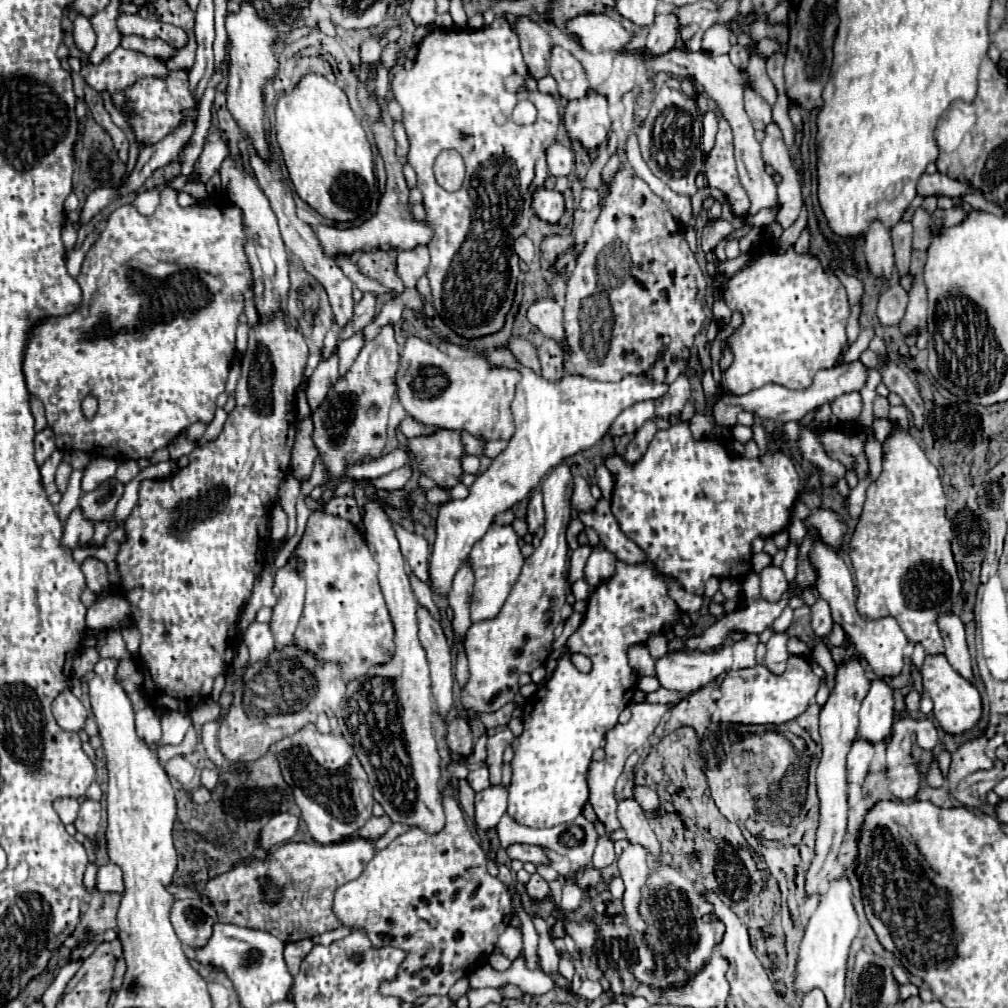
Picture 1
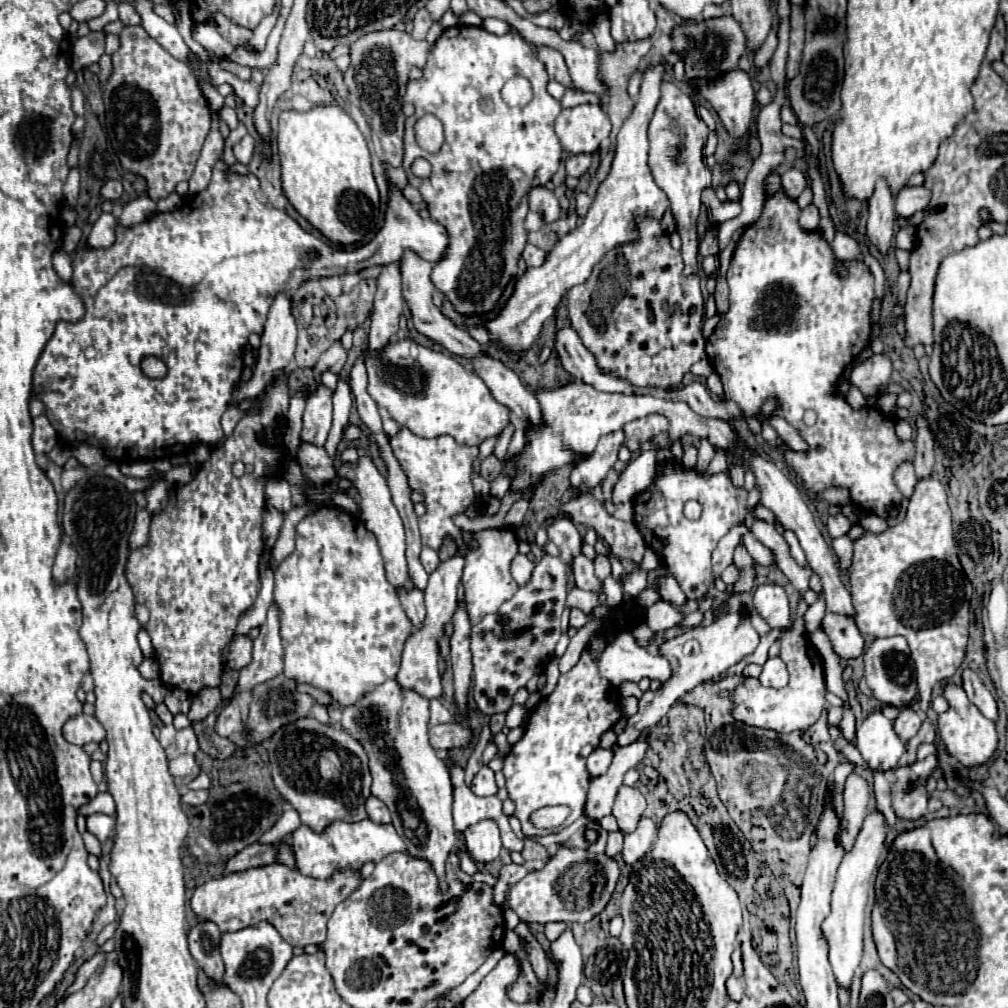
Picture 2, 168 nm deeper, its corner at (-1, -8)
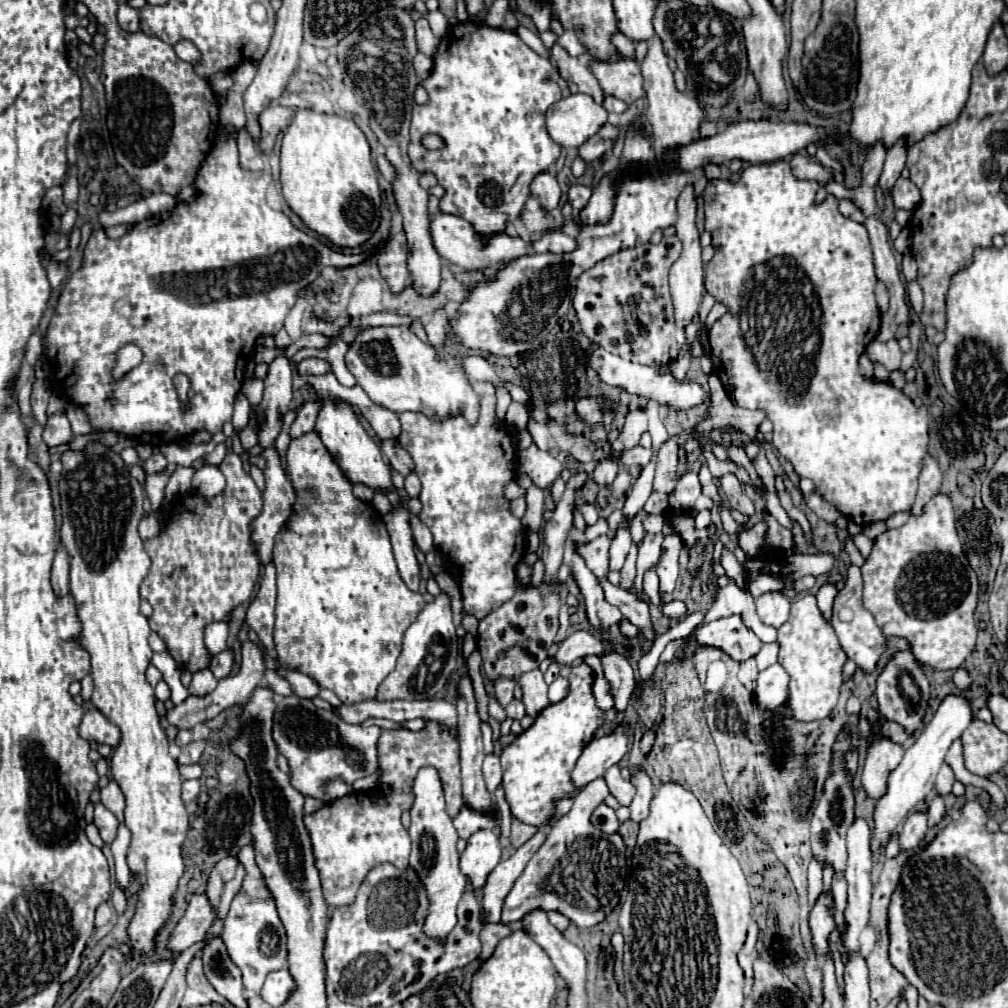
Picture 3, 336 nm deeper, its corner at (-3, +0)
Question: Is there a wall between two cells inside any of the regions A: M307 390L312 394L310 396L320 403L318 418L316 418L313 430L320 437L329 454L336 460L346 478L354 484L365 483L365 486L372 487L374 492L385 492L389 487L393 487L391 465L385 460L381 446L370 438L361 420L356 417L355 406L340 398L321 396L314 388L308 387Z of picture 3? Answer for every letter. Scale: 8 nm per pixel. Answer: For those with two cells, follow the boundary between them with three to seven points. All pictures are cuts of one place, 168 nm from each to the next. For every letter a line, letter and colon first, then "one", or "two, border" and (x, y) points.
A: one

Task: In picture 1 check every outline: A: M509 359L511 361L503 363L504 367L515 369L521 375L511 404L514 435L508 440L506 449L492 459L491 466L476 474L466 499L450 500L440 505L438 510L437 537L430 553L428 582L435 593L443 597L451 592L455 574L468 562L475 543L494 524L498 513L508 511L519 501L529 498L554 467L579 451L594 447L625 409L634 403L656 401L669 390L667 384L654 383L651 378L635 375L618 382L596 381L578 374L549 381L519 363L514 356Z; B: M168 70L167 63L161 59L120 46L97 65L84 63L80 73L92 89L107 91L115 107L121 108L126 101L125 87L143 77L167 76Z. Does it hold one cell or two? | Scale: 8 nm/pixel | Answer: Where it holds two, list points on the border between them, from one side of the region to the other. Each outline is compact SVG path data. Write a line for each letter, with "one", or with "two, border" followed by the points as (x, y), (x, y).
A: one
B: one

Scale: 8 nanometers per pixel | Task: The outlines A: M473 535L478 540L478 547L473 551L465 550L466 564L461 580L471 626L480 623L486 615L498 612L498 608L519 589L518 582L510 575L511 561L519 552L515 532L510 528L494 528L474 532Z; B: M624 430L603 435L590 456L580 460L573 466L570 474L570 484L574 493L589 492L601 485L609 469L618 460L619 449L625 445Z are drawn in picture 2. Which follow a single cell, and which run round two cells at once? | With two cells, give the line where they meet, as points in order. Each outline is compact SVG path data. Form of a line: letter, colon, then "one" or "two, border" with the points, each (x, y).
A: one
B: one

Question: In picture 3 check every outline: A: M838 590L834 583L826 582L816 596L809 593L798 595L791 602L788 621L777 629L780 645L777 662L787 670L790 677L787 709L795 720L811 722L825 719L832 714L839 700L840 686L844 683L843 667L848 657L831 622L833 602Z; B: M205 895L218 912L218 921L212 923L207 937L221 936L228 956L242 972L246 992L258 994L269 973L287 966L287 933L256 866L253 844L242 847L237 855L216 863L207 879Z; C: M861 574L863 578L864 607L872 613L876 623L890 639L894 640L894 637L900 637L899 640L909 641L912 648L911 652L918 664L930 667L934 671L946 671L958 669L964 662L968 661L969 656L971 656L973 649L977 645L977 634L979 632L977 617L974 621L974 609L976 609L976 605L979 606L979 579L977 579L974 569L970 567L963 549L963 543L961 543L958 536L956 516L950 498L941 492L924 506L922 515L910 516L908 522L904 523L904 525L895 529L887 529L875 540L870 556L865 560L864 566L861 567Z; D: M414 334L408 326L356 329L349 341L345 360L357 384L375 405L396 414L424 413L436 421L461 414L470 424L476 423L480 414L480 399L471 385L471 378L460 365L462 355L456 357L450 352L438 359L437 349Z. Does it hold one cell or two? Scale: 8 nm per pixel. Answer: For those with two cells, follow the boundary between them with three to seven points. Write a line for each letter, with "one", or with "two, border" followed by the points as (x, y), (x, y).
A: two, border (816, 596), (816, 603), (821, 614), (830, 620)
B: two, border (235, 855), (235, 858), (243, 866), (244, 876), (222, 922), (221, 935)
C: one
D: one

